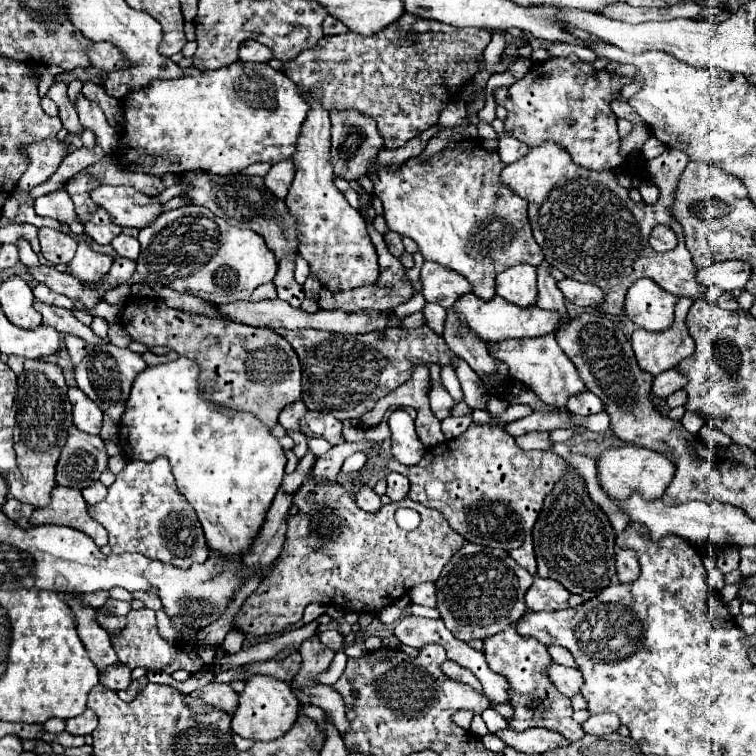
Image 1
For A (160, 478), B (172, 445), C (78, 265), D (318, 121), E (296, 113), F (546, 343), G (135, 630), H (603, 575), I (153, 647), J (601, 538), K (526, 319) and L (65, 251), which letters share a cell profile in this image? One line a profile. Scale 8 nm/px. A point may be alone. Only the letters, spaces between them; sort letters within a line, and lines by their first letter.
A
B
C
D
E
F
G I
H J
K
L

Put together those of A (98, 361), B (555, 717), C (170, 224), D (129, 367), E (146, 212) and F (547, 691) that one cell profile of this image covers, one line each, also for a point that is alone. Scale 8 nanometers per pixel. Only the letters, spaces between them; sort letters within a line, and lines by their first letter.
A D
B F
C
E

